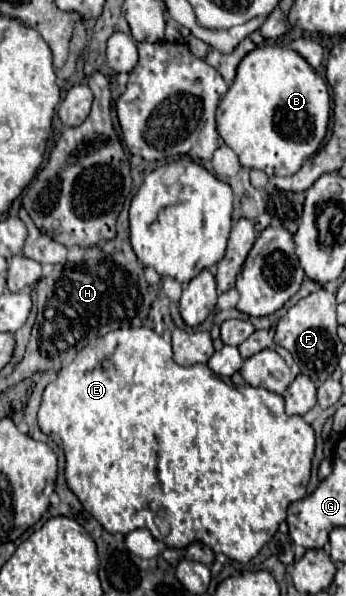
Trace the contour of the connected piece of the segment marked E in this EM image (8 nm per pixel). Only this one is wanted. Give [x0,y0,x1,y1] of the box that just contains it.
[38,327,316,563]

